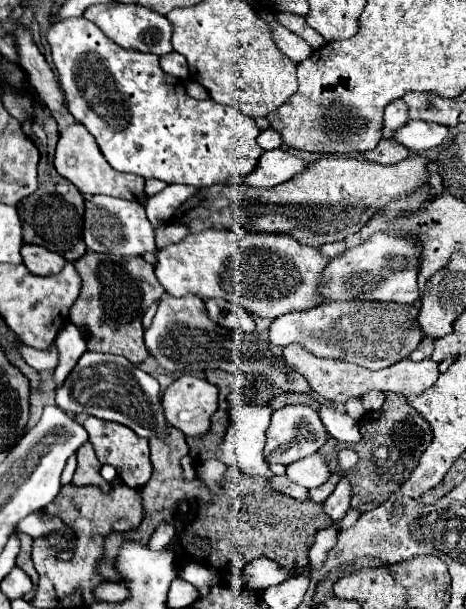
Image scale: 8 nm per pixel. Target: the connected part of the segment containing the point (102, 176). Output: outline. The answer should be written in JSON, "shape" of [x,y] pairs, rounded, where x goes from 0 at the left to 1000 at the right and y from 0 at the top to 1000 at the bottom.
{"shape":[[[159,202],[129,218],[129,228],[120,238],[120,271],[116,274],[133,291],[142,291],[150,300],[159,300],[176,320],[219,317],[219,320],[262,323],[262,327],[279,327],[279,330],[309,330],[313,327],[309,323],[309,291],[245,281],[232,271],[232,264],[219,258],[193,215],[172,202]]]}

